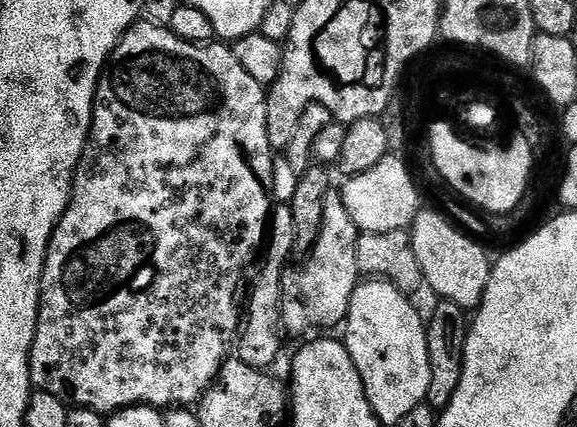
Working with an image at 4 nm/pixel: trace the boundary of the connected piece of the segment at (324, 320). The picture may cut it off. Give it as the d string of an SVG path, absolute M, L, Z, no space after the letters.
M329 190L324 199L320 237L310 249L309 260L301 268L285 271L280 279L280 322L285 333L332 328L335 324L337 327L348 319L350 298L362 276L356 257L356 243L361 234L354 218L350 218L350 210L346 210L343 195Z

